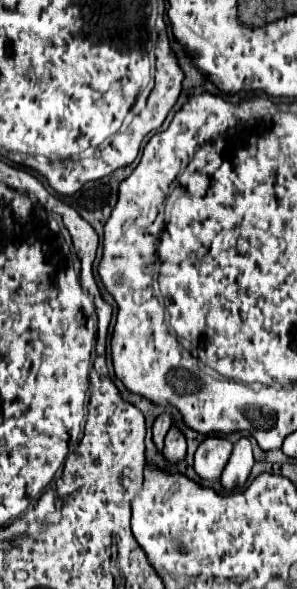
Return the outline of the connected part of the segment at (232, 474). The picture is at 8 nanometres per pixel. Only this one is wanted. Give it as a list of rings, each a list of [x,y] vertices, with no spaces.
[[[242,437],[236,445],[234,445],[234,451],[232,451],[232,457],[228,461],[228,465],[224,467],[224,473],[222,473],[222,487],[226,491],[234,489],[234,487],[242,487],[250,475],[250,469],[254,465],[254,457],[252,457],[252,447],[250,447],[250,441],[246,437]]]

